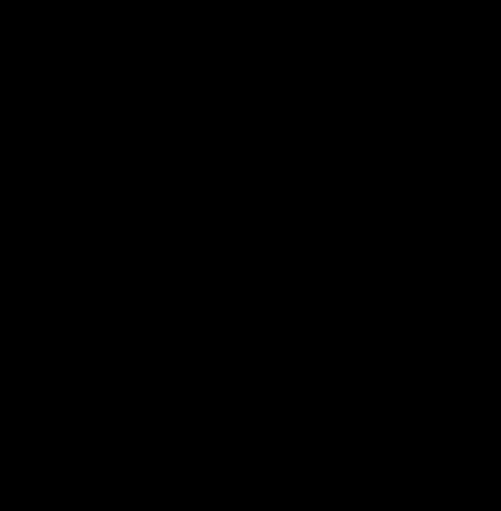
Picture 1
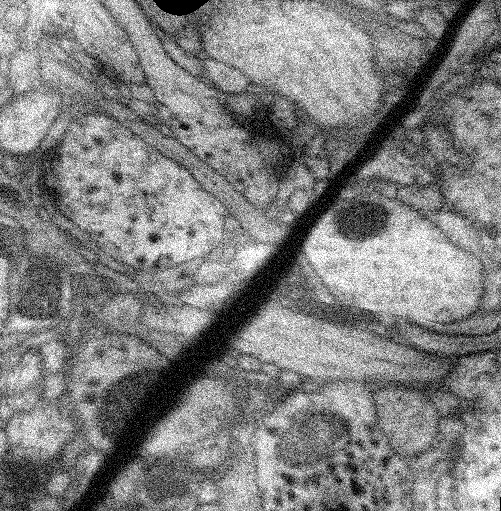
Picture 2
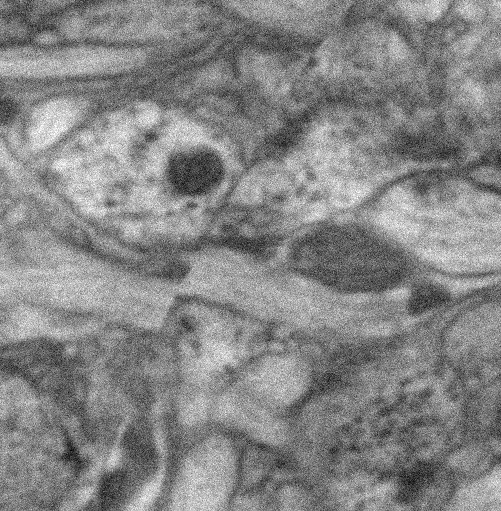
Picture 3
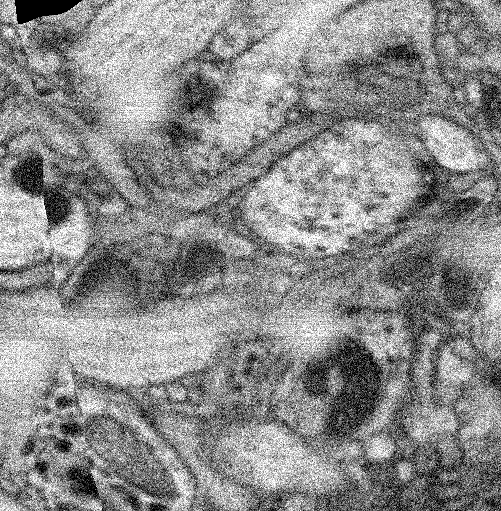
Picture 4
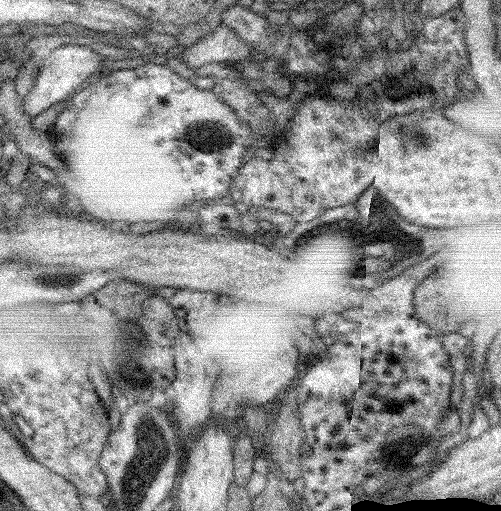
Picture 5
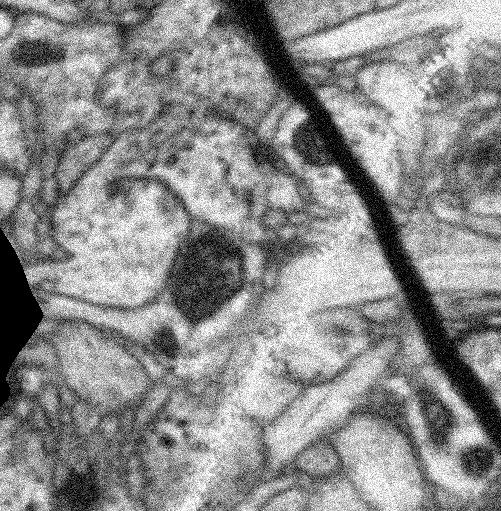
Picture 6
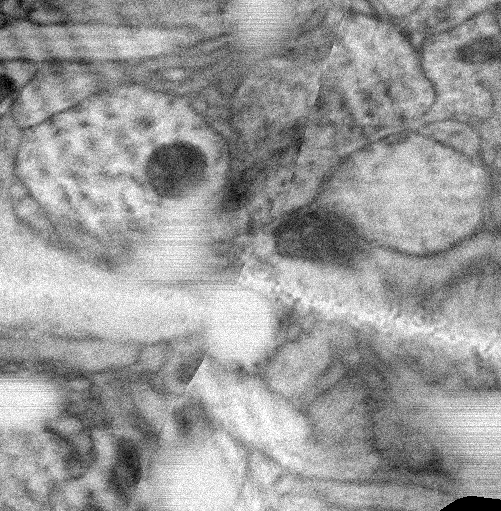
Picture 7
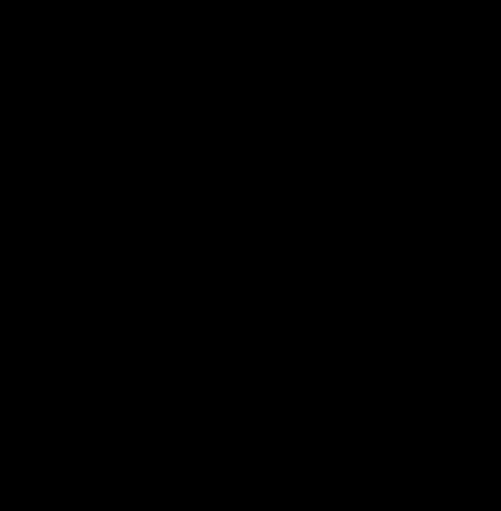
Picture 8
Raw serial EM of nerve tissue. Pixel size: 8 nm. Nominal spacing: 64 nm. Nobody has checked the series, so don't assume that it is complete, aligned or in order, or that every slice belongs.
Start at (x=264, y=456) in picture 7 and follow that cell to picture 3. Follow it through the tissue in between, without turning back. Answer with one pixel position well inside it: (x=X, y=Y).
(x=257, y=463)

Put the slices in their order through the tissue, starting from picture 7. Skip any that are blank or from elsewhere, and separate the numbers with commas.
7, 6, 3, 5, 2, 4

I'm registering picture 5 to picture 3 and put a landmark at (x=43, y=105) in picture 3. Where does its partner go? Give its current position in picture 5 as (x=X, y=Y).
(x=58, y=51)

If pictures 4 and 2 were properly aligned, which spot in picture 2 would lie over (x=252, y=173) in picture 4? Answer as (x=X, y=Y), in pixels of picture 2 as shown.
(x=214, y=190)

